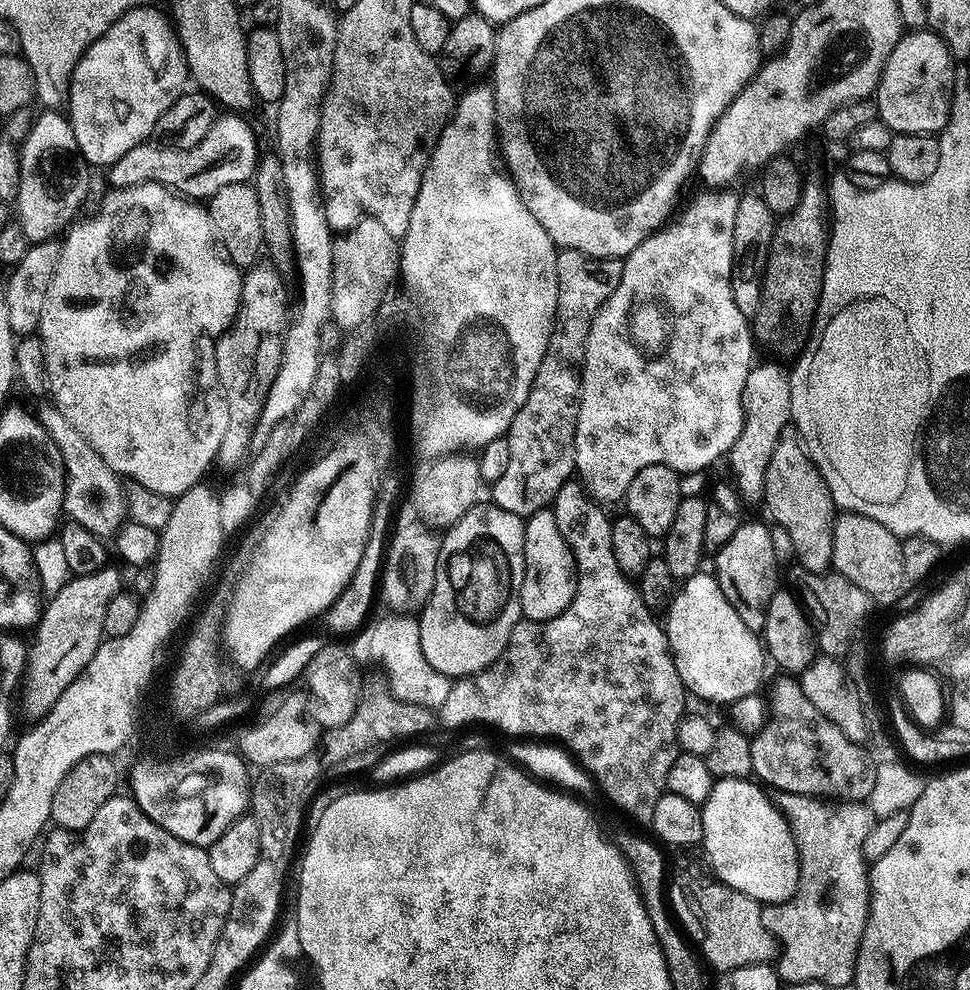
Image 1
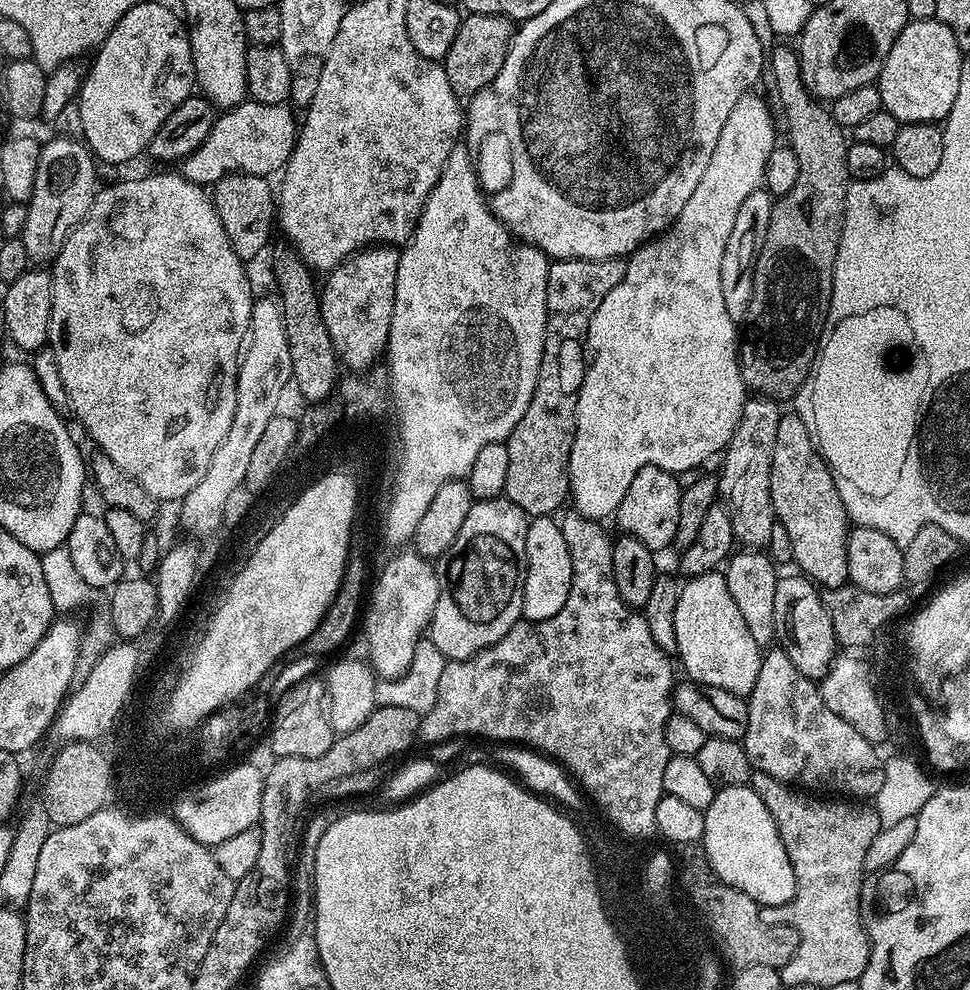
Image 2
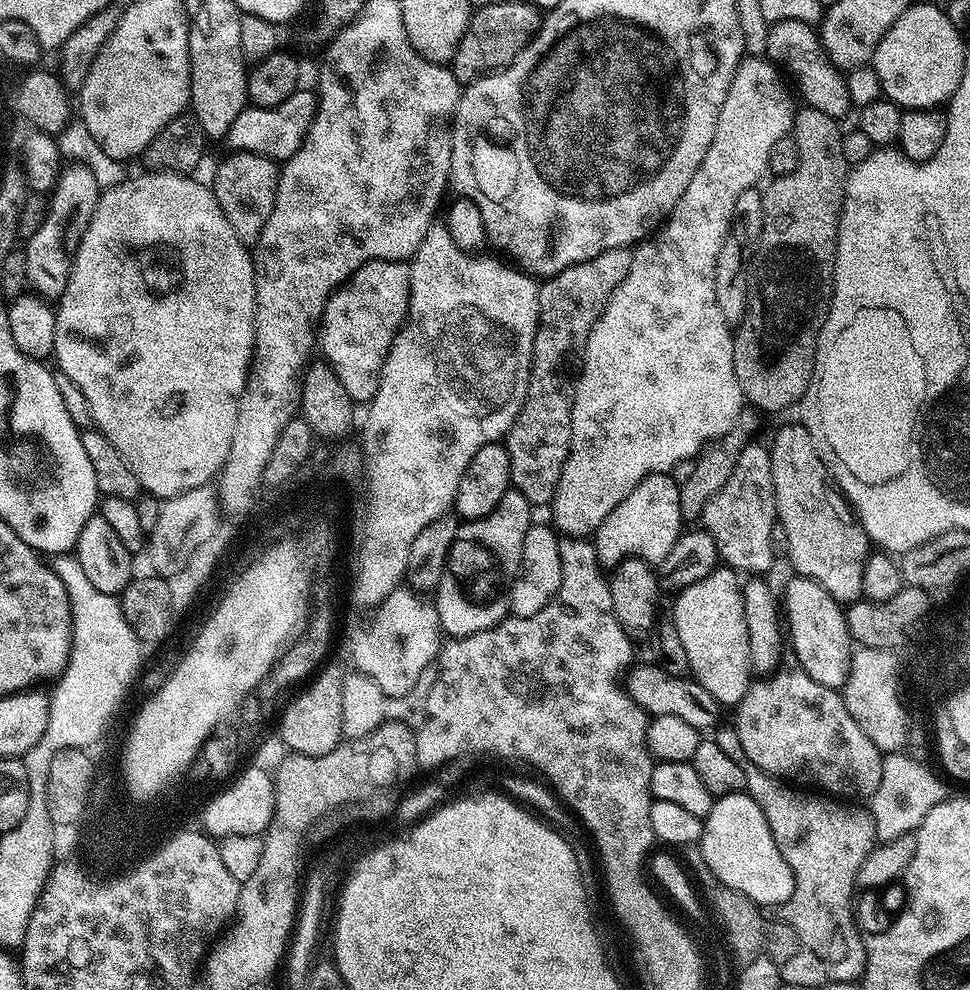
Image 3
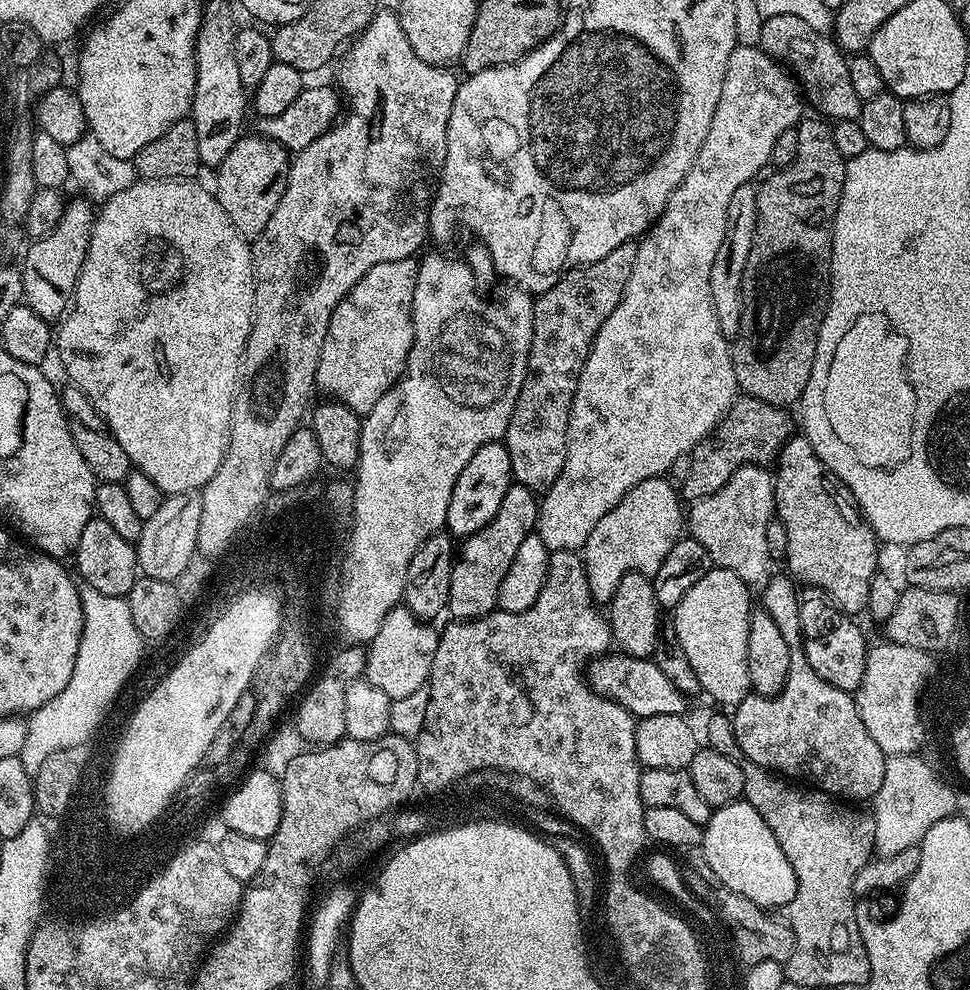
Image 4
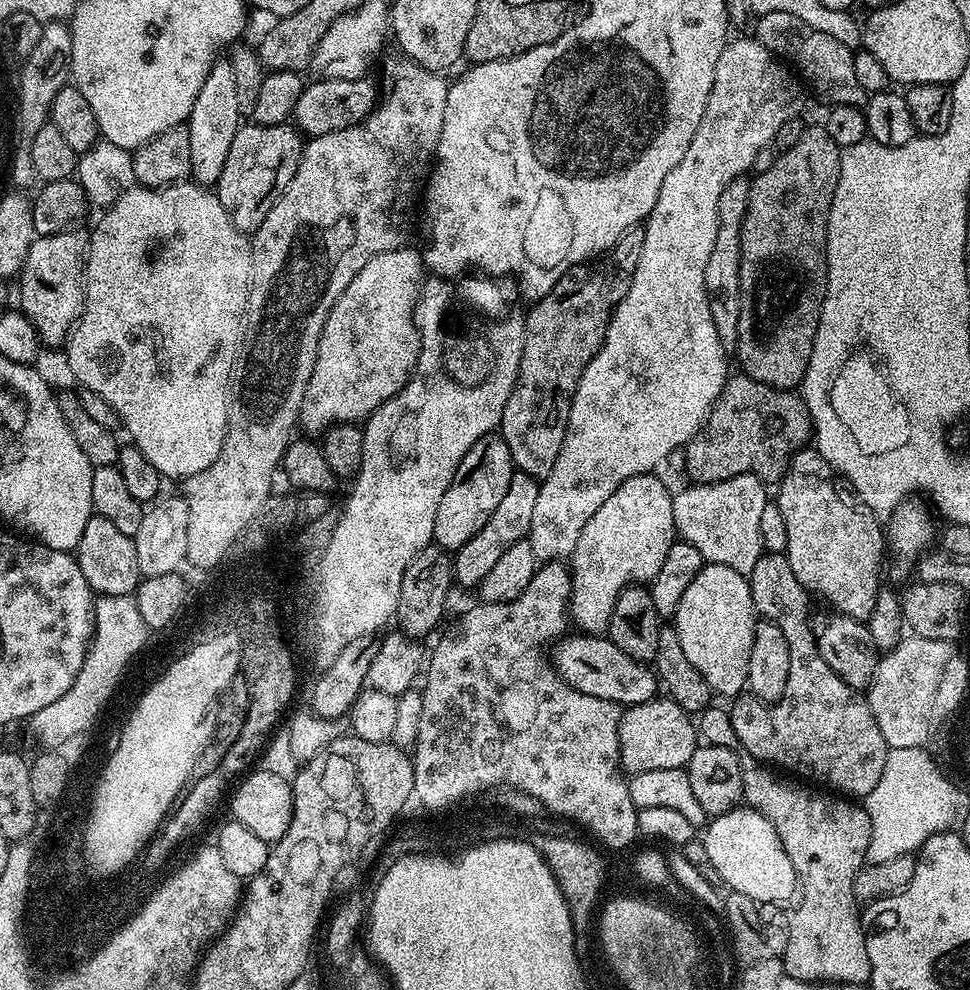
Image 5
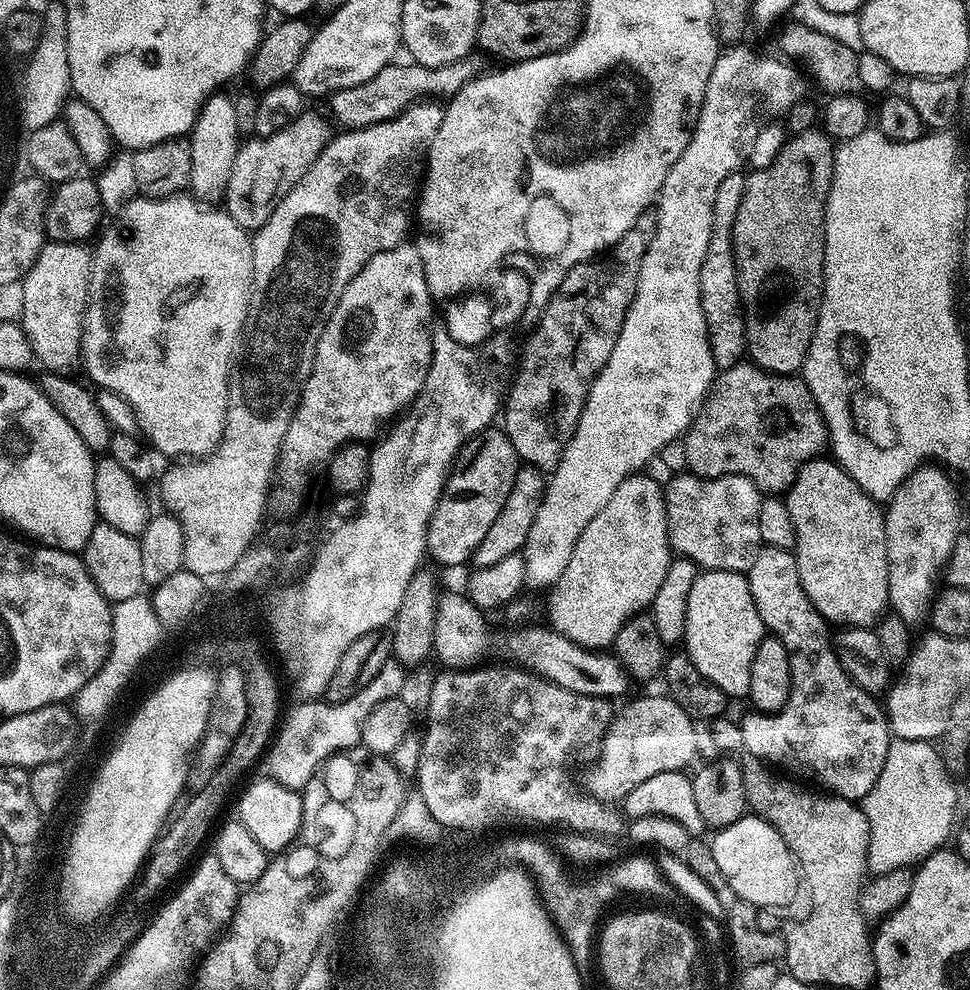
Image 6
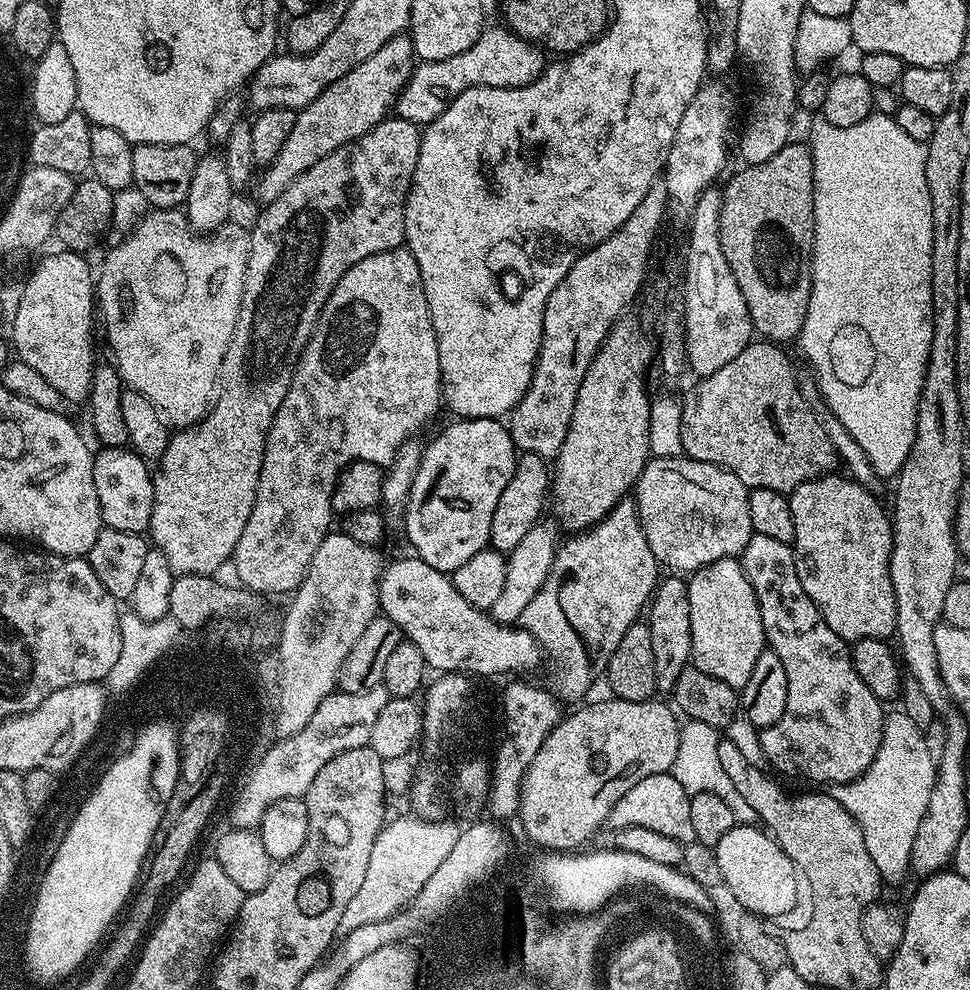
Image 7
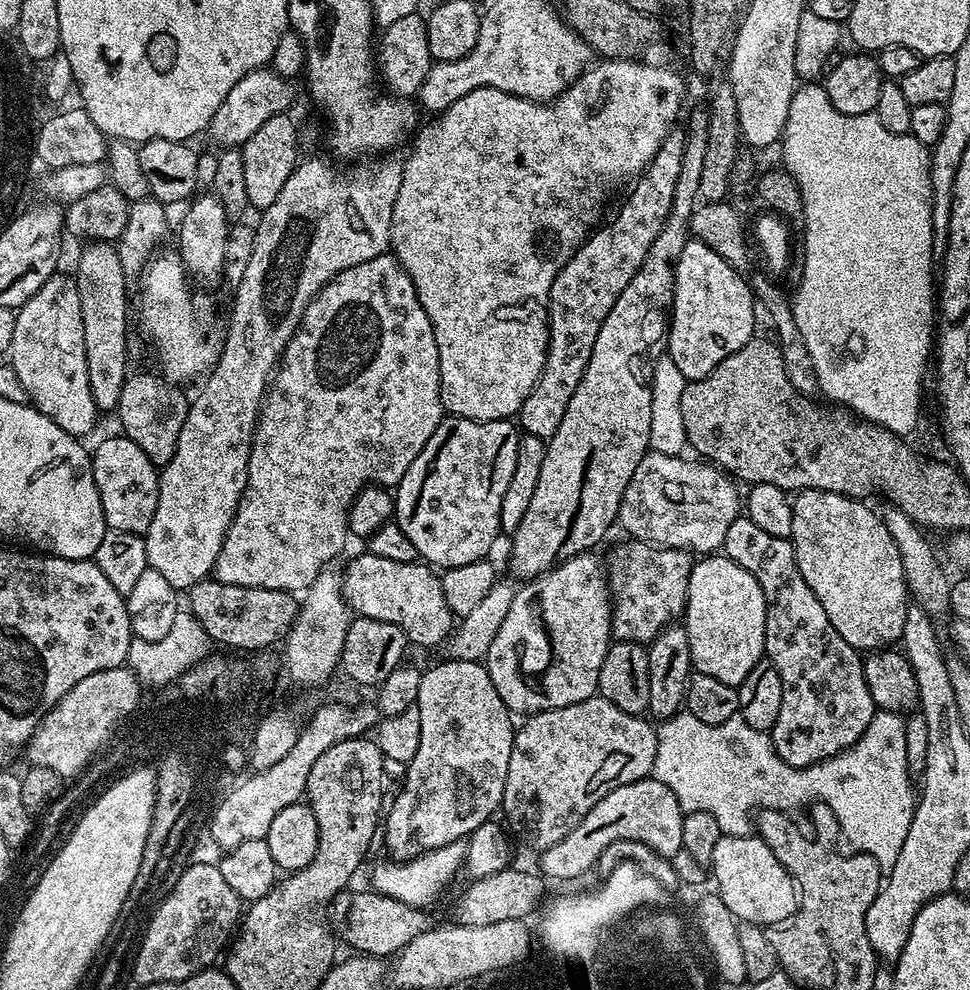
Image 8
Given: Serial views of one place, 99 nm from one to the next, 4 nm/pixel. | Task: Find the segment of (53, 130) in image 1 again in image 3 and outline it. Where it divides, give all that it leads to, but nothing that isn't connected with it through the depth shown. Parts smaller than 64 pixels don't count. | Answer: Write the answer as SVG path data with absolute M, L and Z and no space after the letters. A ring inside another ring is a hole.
M72 162L61 167L56 186L52 189L46 204L42 226L34 230L34 234L22 248L26 254L28 284L36 287L33 289L39 295L45 298L59 298L66 290L66 282L72 269L69 250L75 249L79 244L80 236L94 214L96 203L100 201L101 191L94 174L90 174L86 166ZM64 248L68 248L68 252Z

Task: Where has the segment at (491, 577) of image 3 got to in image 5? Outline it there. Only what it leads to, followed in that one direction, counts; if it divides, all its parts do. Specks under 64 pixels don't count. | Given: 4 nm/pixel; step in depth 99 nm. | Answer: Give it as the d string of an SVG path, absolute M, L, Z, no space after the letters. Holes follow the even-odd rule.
M519 470L513 471L510 487L507 488L502 502L498 502L498 506L494 506L486 526L482 526L482 530L478 530L478 534L474 534L474 538L470 538L470 542L455 549L452 571L455 583L459 587L461 584L464 588L475 589L482 582L482 578L486 578L486 574L490 574L490 569L498 563L498 558L502 558L502 554L506 554L506 550L510 550L510 546L514 546L514 542L527 537L530 522L534 522L534 505L538 503L539 489L540 484L537 477Z

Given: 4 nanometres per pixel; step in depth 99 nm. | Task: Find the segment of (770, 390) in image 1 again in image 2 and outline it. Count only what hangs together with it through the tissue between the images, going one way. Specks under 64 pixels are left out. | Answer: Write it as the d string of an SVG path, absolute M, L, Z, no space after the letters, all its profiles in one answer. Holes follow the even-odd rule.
M752 394L742 406L742 415L723 453L724 469L718 472L718 496L730 514L736 540L748 550L763 549L770 542L770 530L777 524L770 498L770 462L774 458L774 437L778 435L781 405L766 396Z

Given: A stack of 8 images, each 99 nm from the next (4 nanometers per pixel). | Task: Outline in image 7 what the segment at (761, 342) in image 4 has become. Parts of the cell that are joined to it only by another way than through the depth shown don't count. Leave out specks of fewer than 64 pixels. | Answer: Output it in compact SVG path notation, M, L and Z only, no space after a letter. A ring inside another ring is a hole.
M790 142L774 158L770 158L761 164L749 164L741 167L741 172L736 172L728 180L728 185L723 185L724 202L720 215L720 241L722 242L722 254L726 254L726 262L730 270L736 276L738 290L742 290L742 298L746 298L748 313L752 319L752 327L760 332L765 341L781 346L787 345L787 340L795 341L799 337L802 326L806 322L806 310L810 310L810 294L812 293L812 247L814 246L814 162L812 161L812 149L807 143L796 144Z

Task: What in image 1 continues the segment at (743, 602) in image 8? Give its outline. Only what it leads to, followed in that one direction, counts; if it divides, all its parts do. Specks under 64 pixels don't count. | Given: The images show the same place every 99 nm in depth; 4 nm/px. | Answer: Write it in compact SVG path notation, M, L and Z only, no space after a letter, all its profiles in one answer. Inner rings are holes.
M701 570L695 576L687 577L681 584L684 585L675 589L666 609L666 631L668 649L672 652L672 661L685 689L691 695L693 692L700 700L724 706L731 706L740 698L759 693L760 683L764 680L764 664L766 665L766 649L761 637L750 631L742 618L738 618L738 610L734 610L734 606L726 602L726 594L722 594L722 586L718 586L711 571Z

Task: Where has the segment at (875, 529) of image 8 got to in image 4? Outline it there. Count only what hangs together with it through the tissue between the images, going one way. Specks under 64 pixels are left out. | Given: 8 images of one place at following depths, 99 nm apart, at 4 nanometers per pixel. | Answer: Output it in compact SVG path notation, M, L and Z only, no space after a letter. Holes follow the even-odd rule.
M799 434L788 437L784 449L774 461L774 512L782 522L782 526L786 526L788 543L786 567L789 568L787 571L801 585L821 588L841 612L863 613L870 598L870 582L878 575L876 532L864 519L860 509L846 495L845 489L837 481L837 485L832 481L832 476L824 469L824 464L825 461L816 455L815 443Z

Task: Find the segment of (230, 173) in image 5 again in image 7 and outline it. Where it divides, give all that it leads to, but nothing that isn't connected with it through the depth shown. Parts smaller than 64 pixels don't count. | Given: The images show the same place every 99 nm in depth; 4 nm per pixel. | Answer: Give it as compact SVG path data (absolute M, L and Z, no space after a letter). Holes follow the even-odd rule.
M411 35L395 36L375 54L370 54L370 58L355 64L347 74L338 78L338 82L326 86L326 90L322 90L314 102L299 109L290 134L286 134L286 142L282 142L282 150L278 150L272 163L259 173L255 188L257 187L256 192L261 196L261 201L278 199L282 190L306 174L314 162L326 158L326 154L338 150L343 144L349 144L359 136L374 131L381 122L389 119L395 102L412 77L417 63L416 45L413 44Z

